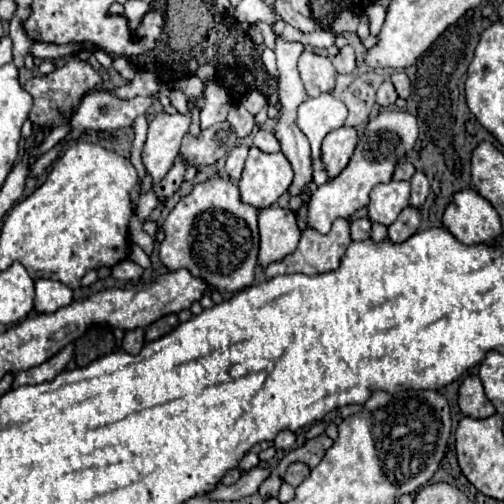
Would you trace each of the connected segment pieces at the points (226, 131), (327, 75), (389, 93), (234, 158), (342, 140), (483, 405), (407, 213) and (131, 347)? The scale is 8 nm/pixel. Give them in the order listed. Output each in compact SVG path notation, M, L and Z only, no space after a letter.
M218 122L206 128L196 138L192 138L192 134L186 134L180 146L180 158L186 162L186 166L196 164L196 168L202 170L216 164L234 146L236 146L234 128L228 122Z
M304 50L298 60L298 70L302 76L302 82L310 96L318 96L322 92L332 92L336 70L328 56L322 56L314 50Z
M386 78L386 80L382 82L382 86L378 88L376 102L378 102L380 106L384 106L384 108L390 108L390 106L394 106L396 98L398 98L398 94L396 94L396 90L394 90L394 86L392 86L390 78Z
M236 146L230 156L226 158L226 174L232 178L232 180L240 180L242 176L242 170L244 170L244 160L248 156L248 146Z
M342 126L324 138L320 150L322 150L324 170L328 172L328 178L336 178L346 168L356 148L356 142L358 142L358 134L354 128L348 126Z
M470 374L464 378L464 382L458 390L458 406L470 418L488 418L488 416L496 414L496 408L486 398L482 382L476 374Z
M408 206L408 208L404 208L404 212L400 212L396 222L392 222L388 226L388 240L404 242L418 230L418 226L420 226L420 212L416 208Z
M136 328L136 330L128 330L122 342L122 350L130 352L130 354L138 354L144 346L144 330Z

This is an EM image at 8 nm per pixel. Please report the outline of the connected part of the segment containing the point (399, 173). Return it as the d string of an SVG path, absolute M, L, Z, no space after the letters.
M402 160L402 162L398 164L398 168L396 168L396 172L394 172L394 180L410 180L414 172L416 172L416 170L414 170L414 166L412 166L410 162L406 162L406 160Z

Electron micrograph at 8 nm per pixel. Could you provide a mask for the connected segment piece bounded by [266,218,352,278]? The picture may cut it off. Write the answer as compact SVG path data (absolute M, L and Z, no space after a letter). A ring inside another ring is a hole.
M338 218L332 224L328 234L320 234L314 228L306 228L302 232L300 244L294 254L286 256L280 262L274 262L266 268L266 278L274 278L278 274L306 274L316 276L322 272L332 272L340 266L340 258L344 256L350 240L350 220ZM338 232L338 246L336 246Z

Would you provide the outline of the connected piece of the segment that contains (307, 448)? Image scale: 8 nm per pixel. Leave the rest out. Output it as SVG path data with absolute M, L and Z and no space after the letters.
M320 434L320 436L316 436L316 438L308 440L304 446L292 450L292 452L288 454L288 462L300 460L300 462L308 464L310 468L314 468L314 466L324 458L324 452L326 452L332 444L334 444L334 440L330 440L326 434Z

